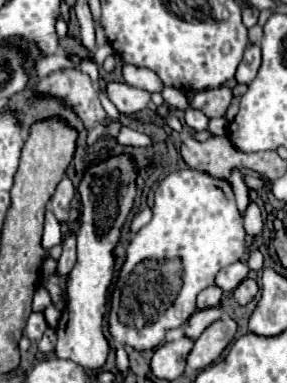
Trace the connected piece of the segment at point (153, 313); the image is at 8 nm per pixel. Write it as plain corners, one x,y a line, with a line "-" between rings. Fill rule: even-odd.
189,167
175,171
159,183
151,211
153,211
151,221
145,227
141,227
139,233
127,245
125,263
115,281
115,287
113,287
111,299
109,299
111,305
109,305
109,317
107,317
111,337
117,343
129,345
137,351
157,349
163,343
165,333
169,329
183,325
197,311
195,297
199,295
199,291
213,285
213,275
217,275
217,271
221,267
237,263
241,259
241,255
245,253
243,217
237,211
231,185
223,179
215,179
207,173
199,173
-
169,259
181,261
181,265
183,265
181,281
165,281
161,267

